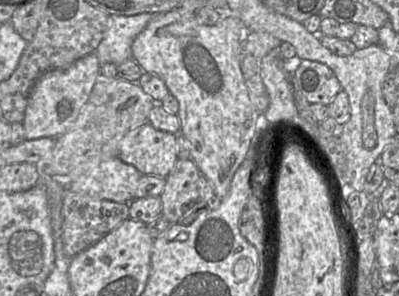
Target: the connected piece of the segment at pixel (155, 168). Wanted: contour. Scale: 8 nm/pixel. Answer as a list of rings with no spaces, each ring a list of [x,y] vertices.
[[[146,123],[128,131],[123,136],[118,146],[118,158],[134,166],[143,175],[166,178],[179,159],[176,136],[155,129],[151,124]]]

